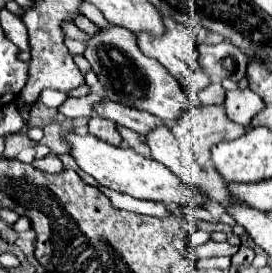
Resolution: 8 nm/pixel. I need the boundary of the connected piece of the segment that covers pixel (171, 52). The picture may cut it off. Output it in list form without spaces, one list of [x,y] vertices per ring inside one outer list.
[[[163,17],[163,25],[165,25],[165,33],[163,35],[155,37],[155,35],[151,35],[147,31],[141,31],[137,35],[137,43],[139,43],[143,53],[155,57],[163,67],[167,67],[167,71],[183,85],[183,91],[187,93],[187,97],[197,99],[197,93],[203,87],[207,87],[211,83],[211,79],[209,79],[209,75],[203,73],[203,69],[199,65],[199,53],[195,49],[195,41],[193,41],[189,29],[185,25],[181,25],[181,23],[177,23],[175,19]]]

